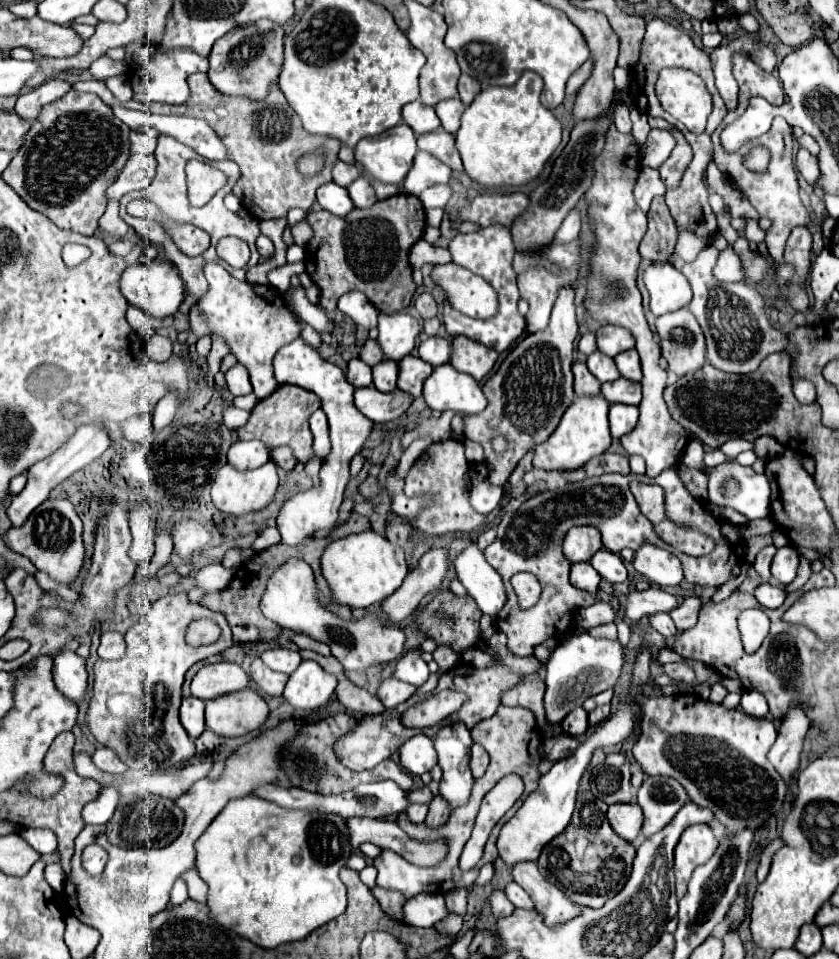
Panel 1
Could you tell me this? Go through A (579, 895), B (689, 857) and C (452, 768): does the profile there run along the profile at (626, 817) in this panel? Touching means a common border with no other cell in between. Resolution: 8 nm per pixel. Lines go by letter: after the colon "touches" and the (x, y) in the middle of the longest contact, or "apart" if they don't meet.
A: touches (613, 829)
B: apart
C: apart

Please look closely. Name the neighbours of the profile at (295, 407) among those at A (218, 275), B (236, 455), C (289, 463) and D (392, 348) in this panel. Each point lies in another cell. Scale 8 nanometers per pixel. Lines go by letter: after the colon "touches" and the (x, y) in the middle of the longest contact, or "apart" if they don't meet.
A: touches (270, 394)
B: touches (255, 439)
C: touches (289, 448)
D: apart

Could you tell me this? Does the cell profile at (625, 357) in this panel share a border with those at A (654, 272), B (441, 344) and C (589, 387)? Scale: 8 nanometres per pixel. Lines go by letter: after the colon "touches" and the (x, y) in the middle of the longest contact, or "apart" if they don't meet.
A: apart
B: apart
C: apart

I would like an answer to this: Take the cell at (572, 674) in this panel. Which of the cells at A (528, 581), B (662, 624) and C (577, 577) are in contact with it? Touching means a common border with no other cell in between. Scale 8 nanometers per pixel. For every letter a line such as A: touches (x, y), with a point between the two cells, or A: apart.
A: apart
B: apart
C: apart

